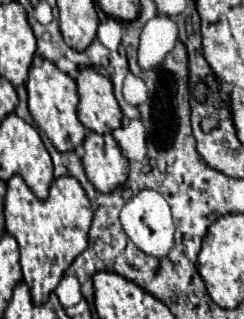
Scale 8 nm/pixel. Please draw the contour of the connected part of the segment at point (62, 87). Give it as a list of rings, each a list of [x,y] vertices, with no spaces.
[[[42,60],[40,66],[30,68],[26,84],[28,84],[28,108],[32,120],[50,138],[54,148],[58,152],[72,152],[76,146],[80,146],[86,138],[86,128],[76,116],[76,106],[78,106],[76,82],[68,74],[60,72],[52,62]]]

